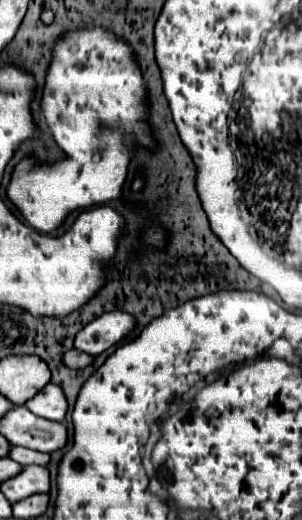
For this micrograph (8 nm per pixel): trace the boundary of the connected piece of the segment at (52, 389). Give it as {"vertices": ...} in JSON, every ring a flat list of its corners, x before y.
{"vertices":[[49,383,47,387,43,387,33,399,29,399,25,403,25,407,43,417,43,419,49,419,49,421,63,421,65,419,65,413,67,413,67,399,65,399,65,393,59,385,55,383]]}

